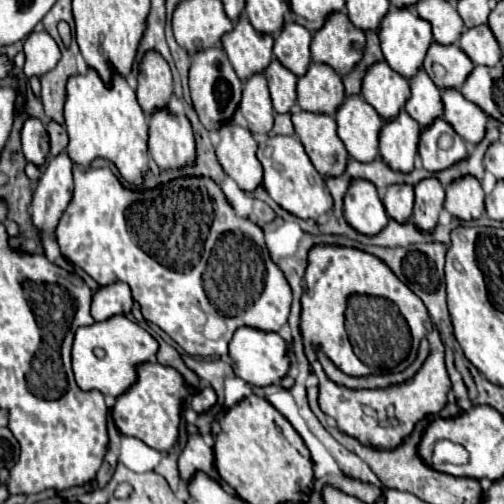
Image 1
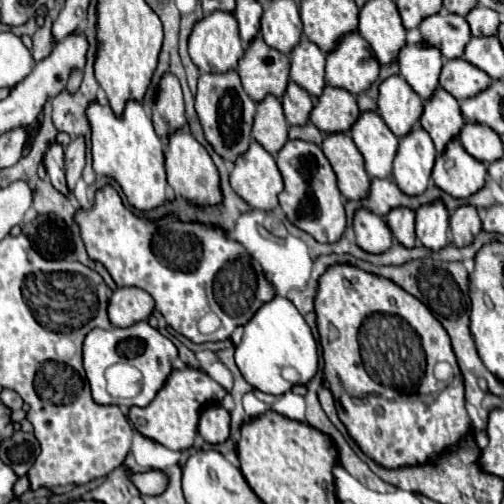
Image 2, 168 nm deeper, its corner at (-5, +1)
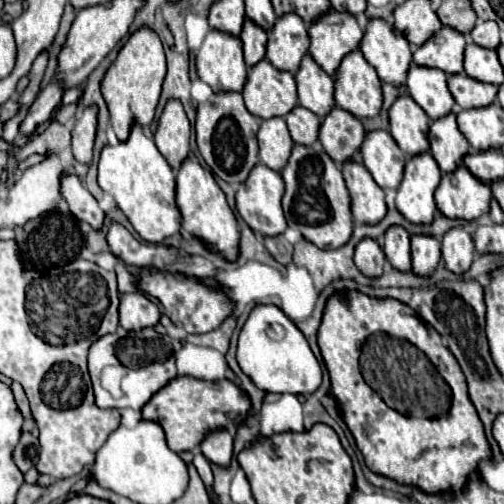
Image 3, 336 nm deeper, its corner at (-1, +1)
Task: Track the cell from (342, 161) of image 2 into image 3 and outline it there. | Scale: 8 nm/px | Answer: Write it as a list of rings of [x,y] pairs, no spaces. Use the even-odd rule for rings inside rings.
[[[345,161],[341,165],[341,171],[353,199],[351,203],[353,217],[359,223],[377,225],[387,213],[383,189],[375,183],[375,179],[371,177],[371,173],[365,169],[363,163]]]

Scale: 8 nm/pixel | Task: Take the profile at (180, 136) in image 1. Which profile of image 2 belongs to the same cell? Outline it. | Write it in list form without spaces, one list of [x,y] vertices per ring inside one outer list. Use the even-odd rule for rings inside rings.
[[[189,127],[177,129],[165,141],[165,169],[167,169],[167,183],[175,189],[175,195],[181,195],[193,203],[219,203],[221,189],[219,189],[219,173],[213,165],[207,149],[193,137]]]

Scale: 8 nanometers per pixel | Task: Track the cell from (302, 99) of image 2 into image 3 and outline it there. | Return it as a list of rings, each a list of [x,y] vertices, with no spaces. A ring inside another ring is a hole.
[[[295,107],[287,117],[287,127],[291,131],[291,137],[295,143],[299,145],[313,145],[319,137],[319,127],[321,127],[321,117],[317,117],[315,113],[311,113],[309,109],[303,107]]]

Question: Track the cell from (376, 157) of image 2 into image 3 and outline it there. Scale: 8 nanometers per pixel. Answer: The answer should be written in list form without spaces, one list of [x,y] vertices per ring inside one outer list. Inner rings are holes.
[[[389,131],[367,133],[361,145],[361,159],[381,189],[399,187],[407,157]]]

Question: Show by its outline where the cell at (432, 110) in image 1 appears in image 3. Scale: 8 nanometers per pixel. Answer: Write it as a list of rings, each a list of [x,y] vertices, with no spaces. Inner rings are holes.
[[[453,113],[431,123],[429,141],[431,141],[431,155],[435,157],[443,173],[455,171],[461,165],[463,157],[471,153],[471,145],[459,131]]]

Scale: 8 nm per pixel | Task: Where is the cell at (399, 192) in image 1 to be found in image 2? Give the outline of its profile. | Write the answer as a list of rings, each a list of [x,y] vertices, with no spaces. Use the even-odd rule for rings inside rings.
[[[395,207],[385,215],[385,221],[399,243],[415,245],[415,211],[411,207]]]

